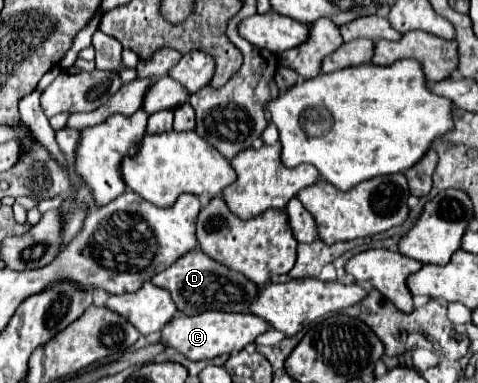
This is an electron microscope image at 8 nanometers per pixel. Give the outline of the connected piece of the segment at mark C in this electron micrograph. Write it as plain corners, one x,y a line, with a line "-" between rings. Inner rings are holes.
205,311
205,313
199,313
195,317
189,317
189,315
179,313
177,317
173,317
161,329
159,343
165,345
165,347
175,349
177,353
185,355
191,361
201,361
201,359
215,359
215,357
225,355
225,353
241,351
247,345
251,345
255,341
255,337
261,335
263,331
267,331
267,329
269,329
267,321
263,321
257,315
249,315
249,313

